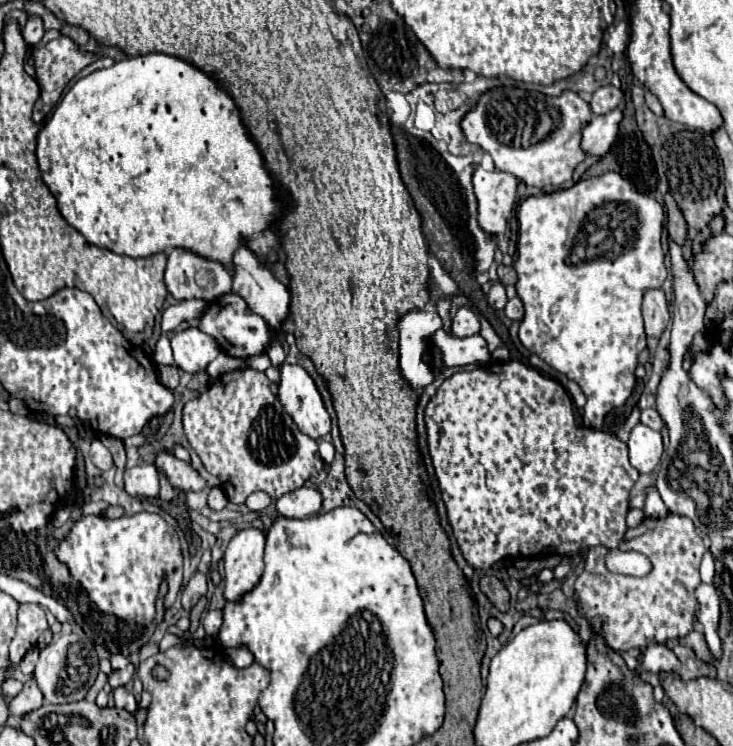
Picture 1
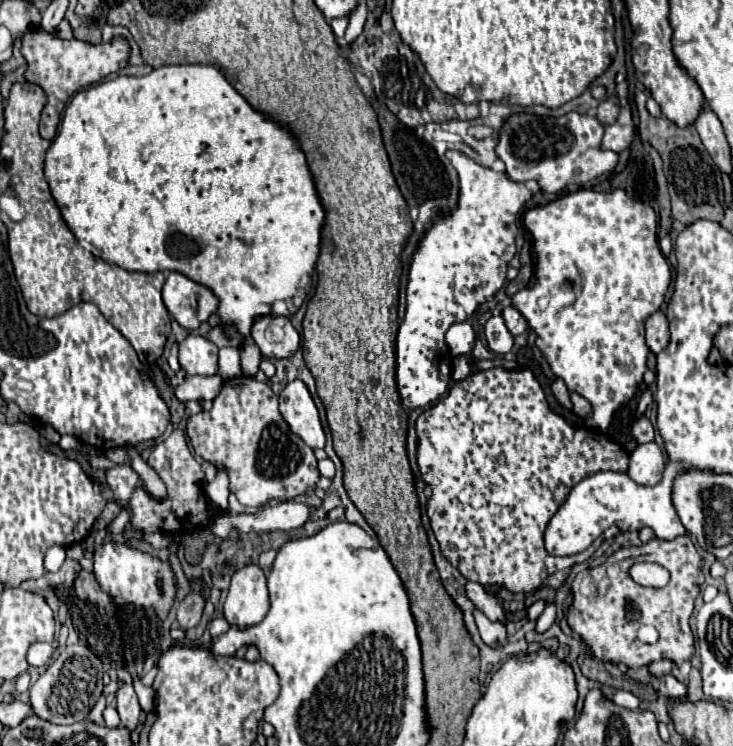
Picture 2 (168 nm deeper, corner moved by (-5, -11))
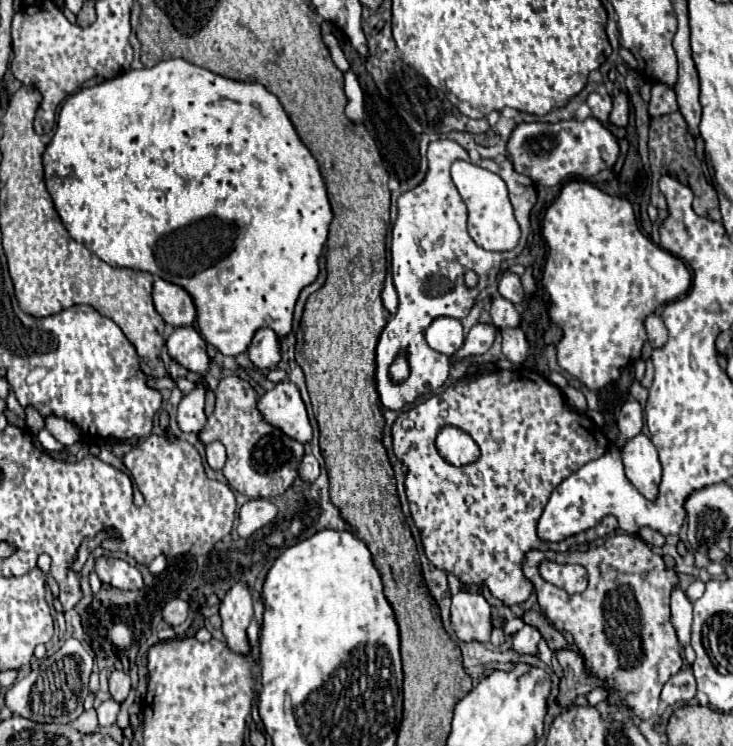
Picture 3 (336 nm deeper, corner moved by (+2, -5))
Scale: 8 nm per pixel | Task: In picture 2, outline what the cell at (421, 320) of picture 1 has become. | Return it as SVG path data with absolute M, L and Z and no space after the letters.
M448 151L446 157L454 165L454 169L458 169L460 203L458 209L452 211L448 217L438 217L434 221L434 227L426 231L424 241L412 259L406 295L406 317L400 323L396 337L396 383L402 405L408 411L424 407L440 399L440 395L448 391L448 383L452 377L452 353L444 343L444 335L454 323L464 321L468 315L472 315L478 305L490 299L504 285L508 263L516 253L514 239L518 233L518 219L522 217L526 203L538 191L536 181L510 181L504 173L482 167L458 151Z

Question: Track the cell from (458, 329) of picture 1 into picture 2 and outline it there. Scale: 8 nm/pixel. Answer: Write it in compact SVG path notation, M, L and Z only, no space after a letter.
M454 323L446 333L446 343L454 355L466 355L472 353L476 335L470 323Z

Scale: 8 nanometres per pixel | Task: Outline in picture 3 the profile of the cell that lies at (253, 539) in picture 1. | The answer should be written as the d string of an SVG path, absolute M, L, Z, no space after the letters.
M237 583L231 587L221 601L219 615L223 619L223 635L225 643L233 653L249 655L249 639L247 627L253 617L253 601L245 583Z

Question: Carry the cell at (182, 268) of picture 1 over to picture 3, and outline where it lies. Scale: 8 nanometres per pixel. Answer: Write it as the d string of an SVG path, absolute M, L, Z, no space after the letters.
M157 279L153 283L153 303L163 321L171 327L193 325L195 305L189 293L173 283Z

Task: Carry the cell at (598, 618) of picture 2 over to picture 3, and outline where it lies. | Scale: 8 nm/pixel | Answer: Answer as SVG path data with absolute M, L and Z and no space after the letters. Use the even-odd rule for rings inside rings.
M617 533L607 537L607 541L601 547L587 549L587 551L529 551L523 561L523 573L527 581L533 585L537 593L537 603L541 605L543 615L553 623L557 631L567 631L573 635L573 643L579 649L579 655L585 663L585 669L589 675L599 677L603 683L603 689L609 693L607 701L609 705L627 705L633 713L631 717L639 717L641 721L651 721L653 729L661 727L659 717L659 695L663 685L681 669L681 645L677 641L675 629L669 621L669 593L675 583L679 583L679 577L675 571L671 571L663 559L653 553L643 541L635 535ZM543 559L559 561L559 563L579 563L589 573L589 585L579 595L569 595L565 589L559 589L539 577L539 563Z

